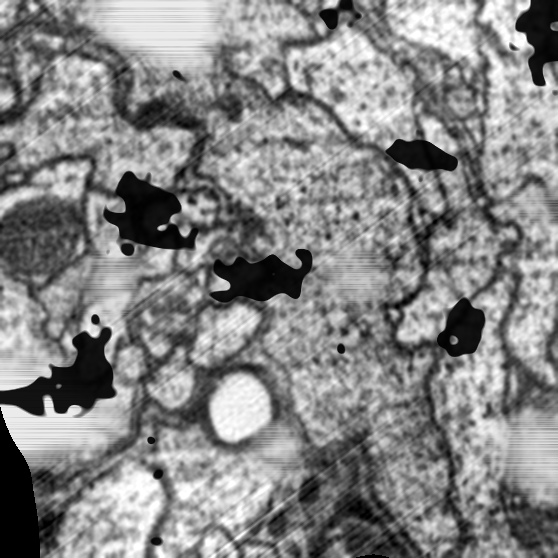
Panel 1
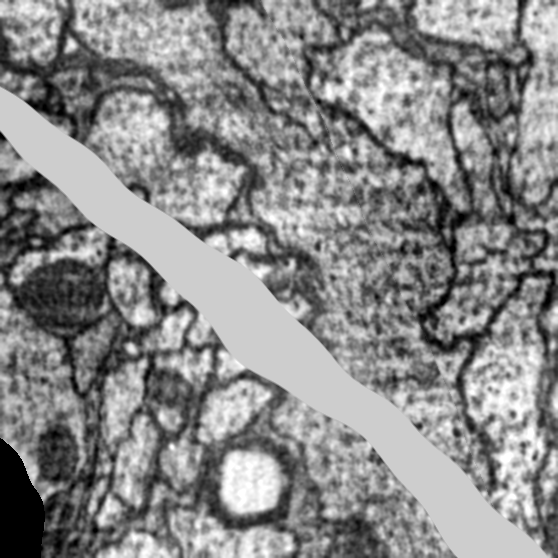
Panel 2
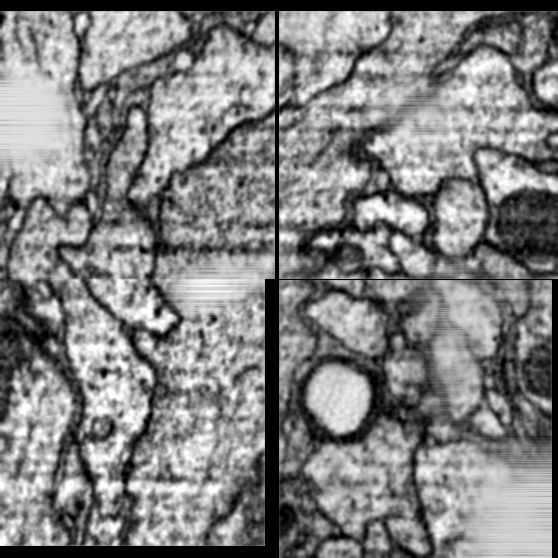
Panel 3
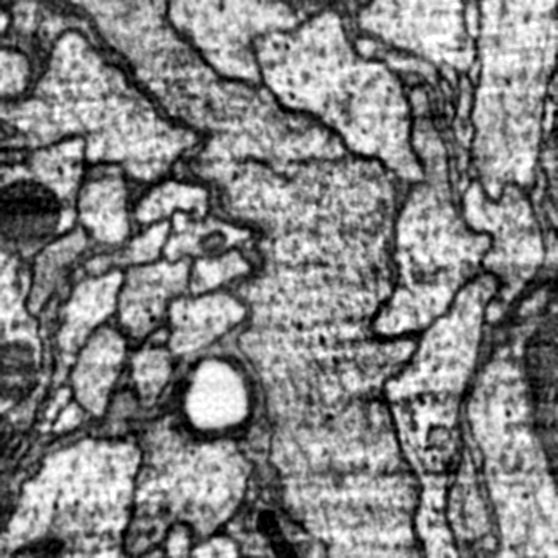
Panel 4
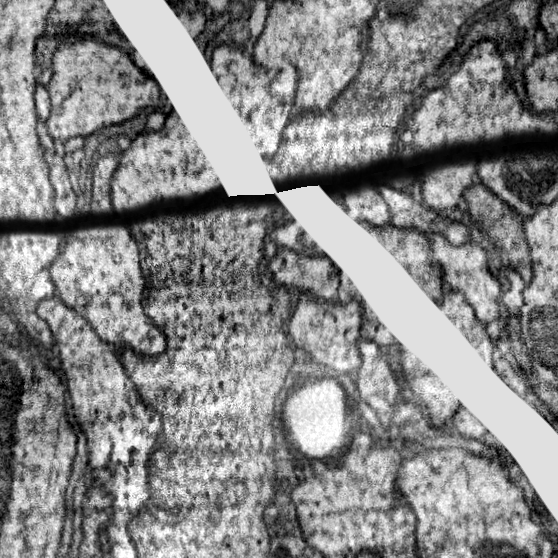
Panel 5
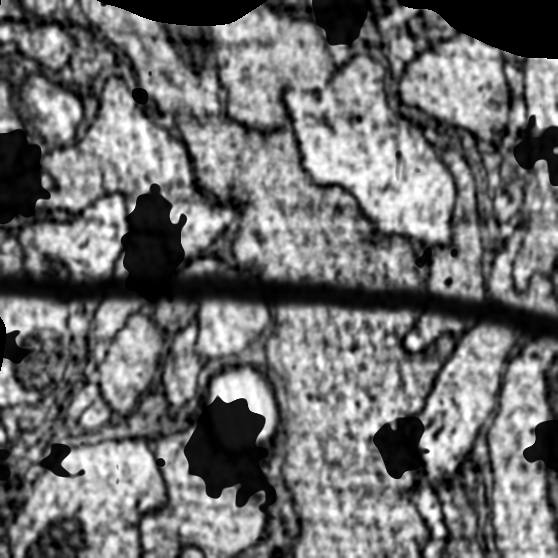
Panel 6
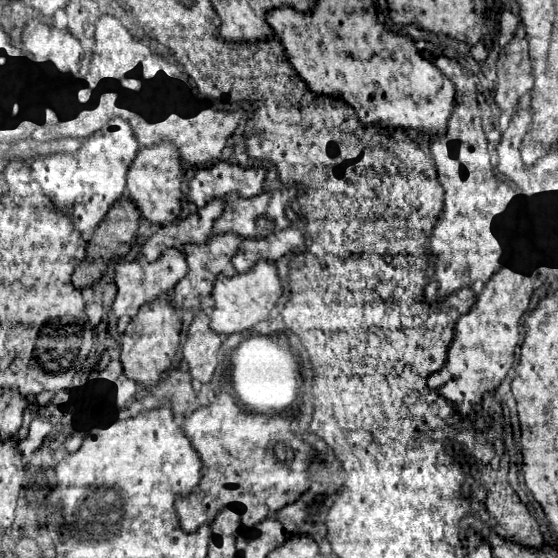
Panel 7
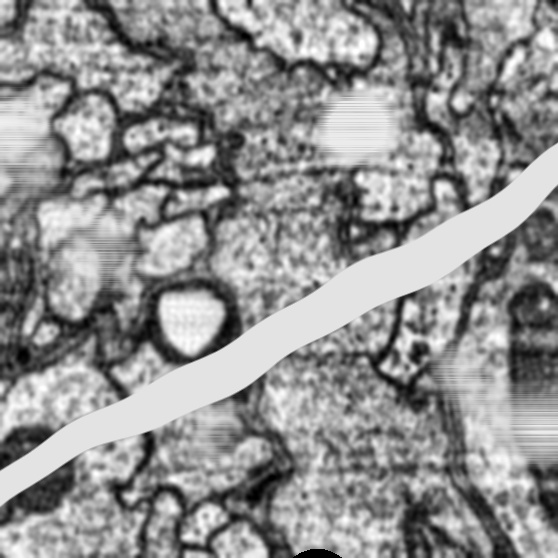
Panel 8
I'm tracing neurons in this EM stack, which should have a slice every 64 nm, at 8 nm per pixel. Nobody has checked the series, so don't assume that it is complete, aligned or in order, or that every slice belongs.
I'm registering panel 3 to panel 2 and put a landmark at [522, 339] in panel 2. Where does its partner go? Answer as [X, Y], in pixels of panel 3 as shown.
[89, 342]

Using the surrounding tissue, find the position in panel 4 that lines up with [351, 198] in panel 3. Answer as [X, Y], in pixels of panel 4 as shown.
[206, 187]

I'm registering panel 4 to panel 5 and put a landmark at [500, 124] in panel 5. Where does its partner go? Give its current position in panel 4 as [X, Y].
[60, 104]

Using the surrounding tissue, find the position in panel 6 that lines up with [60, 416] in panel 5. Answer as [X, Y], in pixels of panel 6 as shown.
[503, 410]

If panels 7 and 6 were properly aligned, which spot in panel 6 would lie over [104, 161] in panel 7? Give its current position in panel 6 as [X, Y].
[98, 241]

